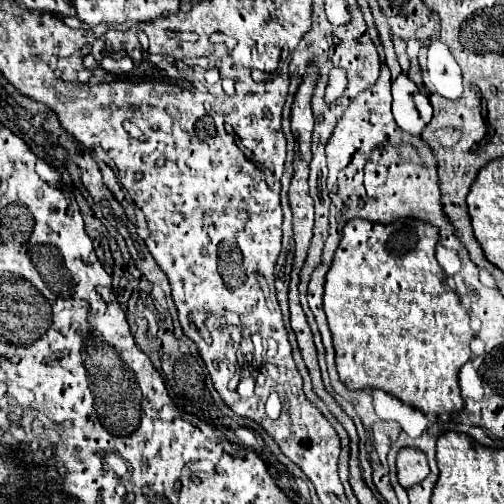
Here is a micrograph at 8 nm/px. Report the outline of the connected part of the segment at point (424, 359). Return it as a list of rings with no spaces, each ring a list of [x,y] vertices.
[[[365,219],[347,221],[327,273],[323,305],[333,333],[337,371],[349,389],[383,389],[423,413],[441,415],[463,409],[457,375],[461,365],[471,359],[469,343],[475,331],[469,327],[467,309],[447,285],[447,275],[435,259],[437,241],[439,229],[421,219],[399,219],[391,225]]]

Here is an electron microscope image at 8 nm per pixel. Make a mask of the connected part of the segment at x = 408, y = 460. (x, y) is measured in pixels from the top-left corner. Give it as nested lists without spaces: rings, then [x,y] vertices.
[[[405,447],[397,453],[397,477],[399,483],[407,489],[429,475],[429,463],[421,449]]]

